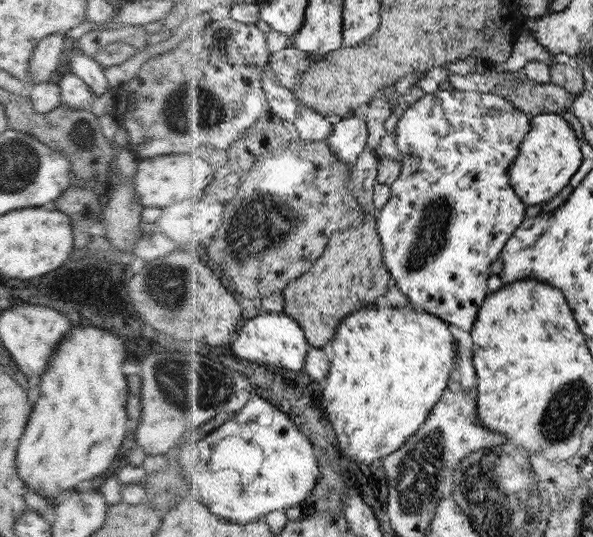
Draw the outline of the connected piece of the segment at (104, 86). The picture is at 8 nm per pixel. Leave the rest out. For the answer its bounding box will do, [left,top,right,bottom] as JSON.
[67,50,109,97]

